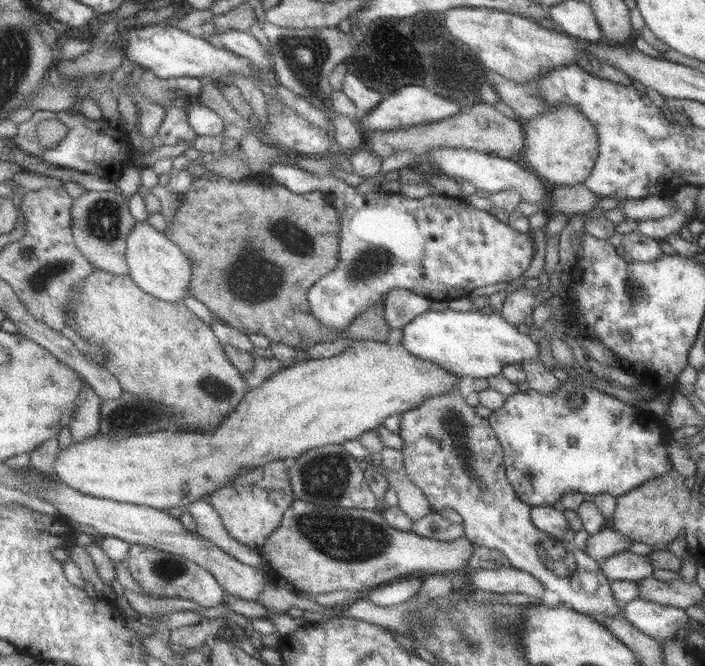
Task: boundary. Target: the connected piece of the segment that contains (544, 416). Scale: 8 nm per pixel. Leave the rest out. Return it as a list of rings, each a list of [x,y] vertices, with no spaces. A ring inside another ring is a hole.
[[[574,376],[571,381],[562,381],[553,393],[541,393],[534,389],[517,392],[507,397],[504,408],[497,411],[492,413],[490,420],[505,448],[508,476],[520,498],[532,507],[553,506],[567,492],[604,493],[619,497],[673,468],[663,445],[665,436],[671,432],[659,416],[588,387]],[[574,392],[583,394],[583,405],[576,409],[571,406],[571,394]]]

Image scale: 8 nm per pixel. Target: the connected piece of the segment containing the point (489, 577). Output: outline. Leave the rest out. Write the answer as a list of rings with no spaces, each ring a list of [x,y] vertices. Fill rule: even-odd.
[[[512,566],[502,569],[478,569],[474,571],[471,582],[468,586],[475,589],[500,594],[521,592],[532,600],[540,600],[545,591],[539,579]]]

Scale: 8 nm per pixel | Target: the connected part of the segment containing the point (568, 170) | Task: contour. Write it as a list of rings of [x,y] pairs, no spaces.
[[[559,104],[543,116],[526,121],[526,160],[532,170],[552,185],[584,185],[600,153],[595,126],[577,108]]]

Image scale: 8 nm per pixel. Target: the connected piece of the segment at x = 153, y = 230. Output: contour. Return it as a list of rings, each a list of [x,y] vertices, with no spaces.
[[[138,221],[137,225],[129,236],[129,251],[127,252],[129,265],[131,266],[131,275],[140,288],[146,290],[149,294],[156,296],[166,302],[184,302],[184,299],[191,296],[192,278],[194,278],[194,265],[190,257],[183,251],[183,248],[176,244],[166,232],[160,232],[156,226],[152,226],[148,221]]]

